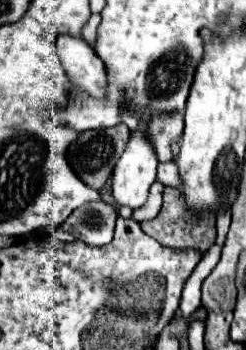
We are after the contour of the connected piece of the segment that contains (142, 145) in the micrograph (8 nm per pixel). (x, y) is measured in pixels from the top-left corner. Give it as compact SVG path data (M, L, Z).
M143 114L139 130L131 132L131 140L113 172L113 198L119 208L141 208L141 204L147 200L149 186L155 182L157 156L151 142L145 138L145 126L147 116Z

